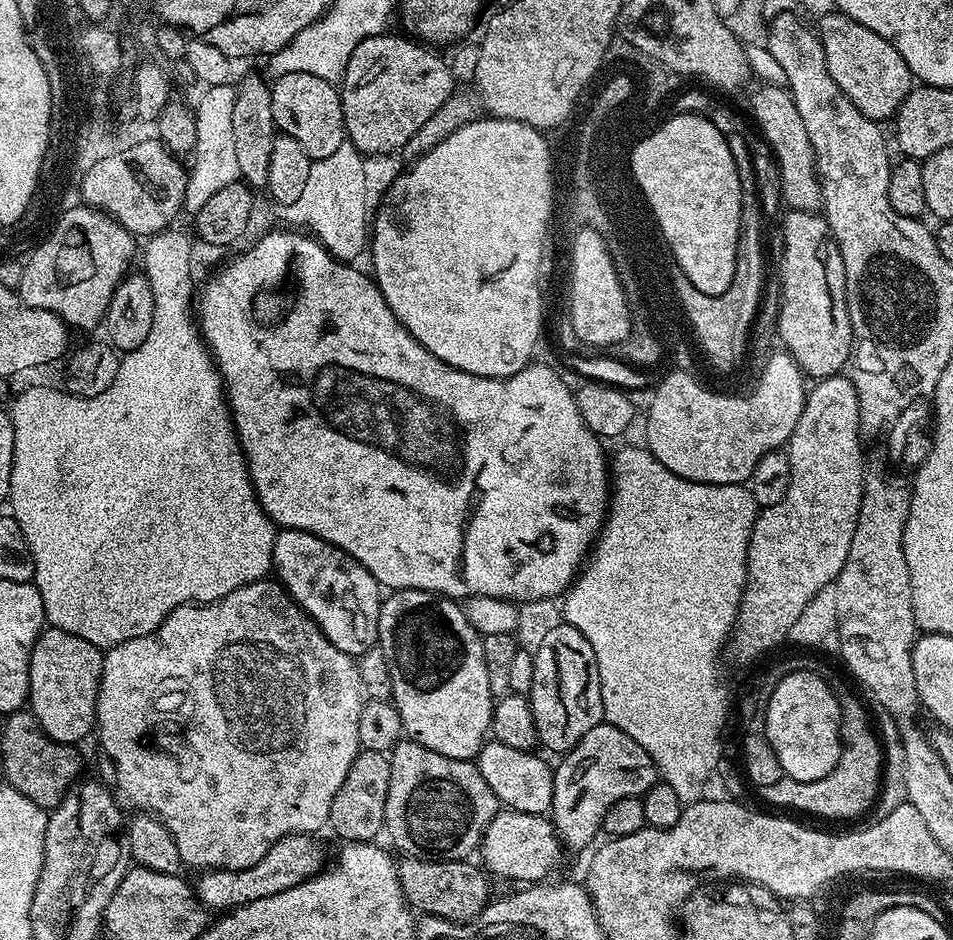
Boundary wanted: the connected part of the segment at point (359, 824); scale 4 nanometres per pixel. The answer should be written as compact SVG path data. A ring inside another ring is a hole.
M361 751L350 766L350 774L338 786L338 794L334 794L334 802L330 806L327 827L332 828L336 836L341 836L344 842L372 842L377 839L379 832L385 831L386 794L390 794L390 759L383 752Z

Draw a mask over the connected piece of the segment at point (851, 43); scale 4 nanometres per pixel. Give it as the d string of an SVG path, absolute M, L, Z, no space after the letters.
M833 10L823 17L819 24L818 35L822 42L822 50L826 54L826 66L830 70L830 78L834 78L834 82L838 82L838 90L842 90L842 94L846 94L846 98L850 98L850 102L854 102L854 106L858 106L858 110L866 118L877 122L891 121L914 87L912 71L906 66L902 54L898 54L898 50L894 50L894 46L890 46L890 42L886 42L886 38L882 38L878 34L874 34L874 30L854 22L854 18L844 15L843 12Z

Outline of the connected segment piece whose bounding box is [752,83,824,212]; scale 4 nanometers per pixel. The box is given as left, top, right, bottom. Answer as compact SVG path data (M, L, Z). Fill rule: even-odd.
M761 83L760 89L752 96L752 116L760 127L759 135L772 148L772 154L776 158L776 164L780 168L780 195L785 205L792 210L801 212L816 212L823 205L822 186L820 175L816 173L816 159L814 158L814 146L810 146L810 134L806 134L806 126L802 122L802 114L798 114L798 106L794 106L794 98L787 88L779 88L776 85Z

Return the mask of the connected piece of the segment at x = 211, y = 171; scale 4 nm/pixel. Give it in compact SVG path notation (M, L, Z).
M227 83L213 88L205 87L203 91L204 97L194 104L197 142L190 156L192 168L190 164L187 169L188 185L183 207L183 211L188 214L202 210L202 206L206 206L206 202L210 202L210 198L214 198L214 194L218 194L218 190L235 184L241 179L237 155L234 151L233 123L231 121L237 89L231 83Z

